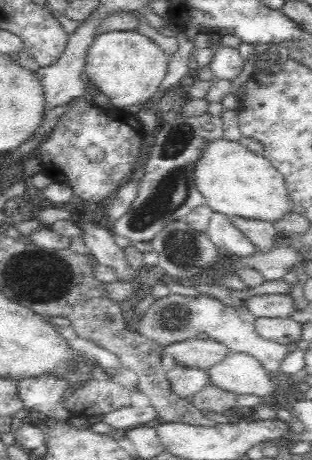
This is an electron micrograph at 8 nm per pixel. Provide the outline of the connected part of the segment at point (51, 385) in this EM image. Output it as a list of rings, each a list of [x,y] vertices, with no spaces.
[[[51,375],[18,381],[19,400],[24,410],[44,413],[53,420],[66,422],[70,419],[64,407],[68,393],[68,384]]]

